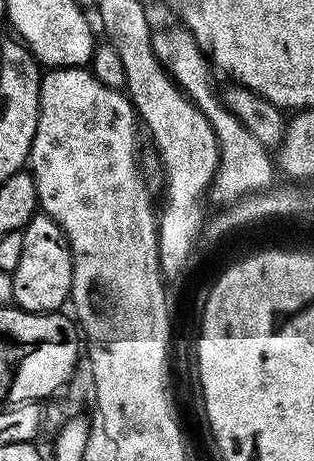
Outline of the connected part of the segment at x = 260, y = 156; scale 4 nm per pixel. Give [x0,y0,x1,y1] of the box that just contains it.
[151,24,275,204]

